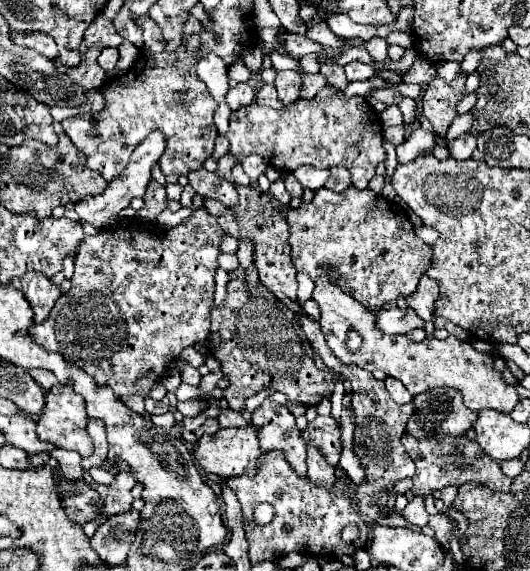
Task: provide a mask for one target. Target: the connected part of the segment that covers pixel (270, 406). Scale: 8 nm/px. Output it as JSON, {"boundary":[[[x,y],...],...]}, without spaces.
{"boundary":[[[264,400],[264,404],[254,412],[254,426],[260,426],[260,446],[264,452],[280,450],[288,464],[294,466],[296,474],[306,476],[306,446],[296,428],[294,416],[282,404]]]}

